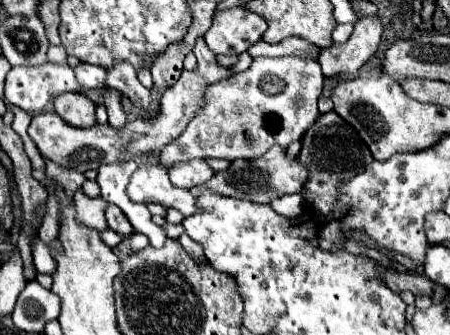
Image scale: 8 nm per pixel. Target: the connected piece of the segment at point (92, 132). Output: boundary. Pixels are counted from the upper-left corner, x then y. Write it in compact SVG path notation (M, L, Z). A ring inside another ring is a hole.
M162 95L160 111L156 117L128 121L124 129L112 129L108 123L94 125L90 129L78 129L68 125L58 113L40 113L32 117L28 135L44 157L56 161L62 167L84 173L88 169L98 169L102 163L120 163L152 151L160 151L164 145L180 137L180 133L196 115L196 109L200 109L200 105L204 105L204 95Z

